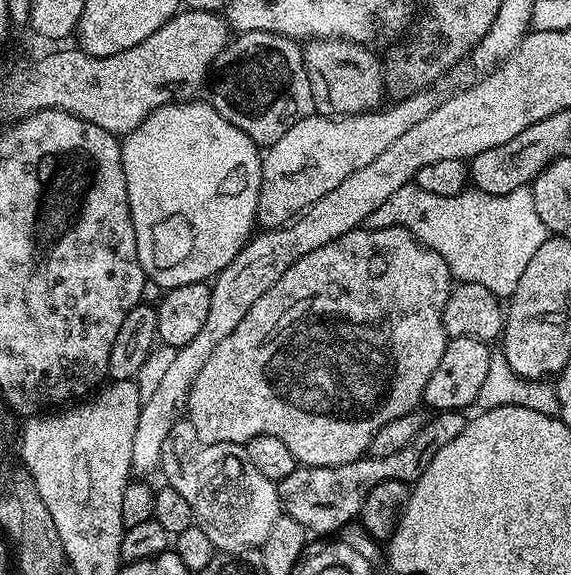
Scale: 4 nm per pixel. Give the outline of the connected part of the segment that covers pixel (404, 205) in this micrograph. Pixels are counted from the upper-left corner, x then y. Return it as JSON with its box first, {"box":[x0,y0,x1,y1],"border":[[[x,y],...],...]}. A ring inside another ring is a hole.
{"box":[365,183,549,299],"border":[[[412,183],[389,195],[367,217],[365,225],[368,229],[389,225],[408,229],[419,244],[445,259],[456,282],[481,283],[501,299],[510,298],[529,259],[549,236],[527,187],[509,191],[509,195],[489,195],[474,187],[457,195],[429,195],[429,191]]]}

